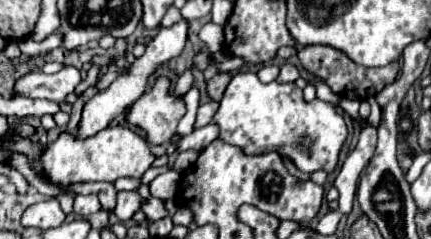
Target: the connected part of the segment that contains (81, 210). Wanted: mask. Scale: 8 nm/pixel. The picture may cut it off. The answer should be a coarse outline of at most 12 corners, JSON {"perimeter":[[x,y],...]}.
{"perimeter":[[75,195],[73,211],[87,217],[101,209],[95,195]]}

